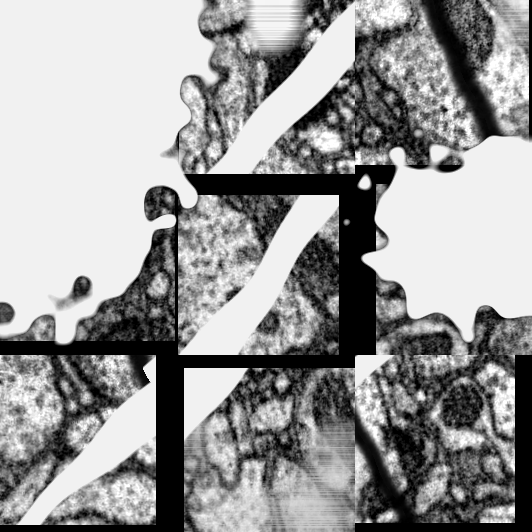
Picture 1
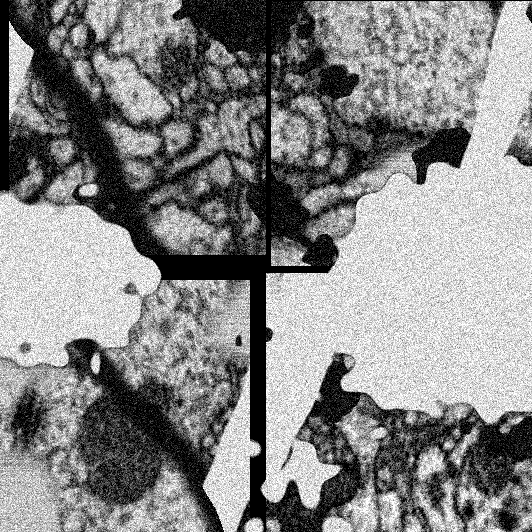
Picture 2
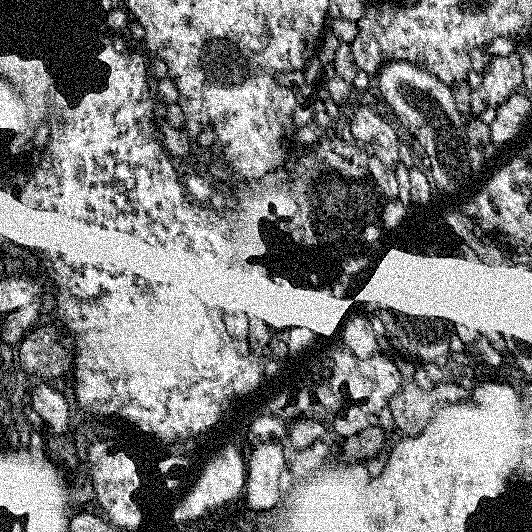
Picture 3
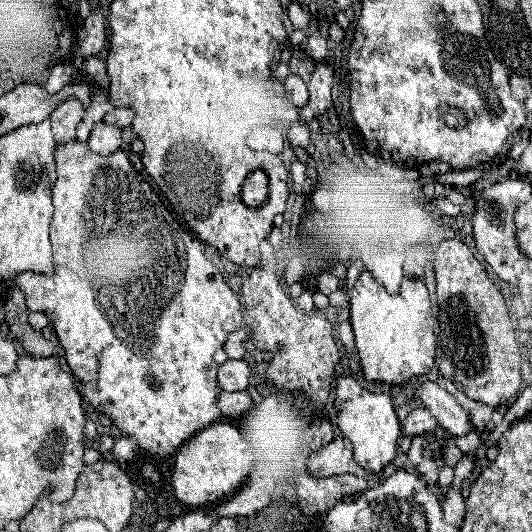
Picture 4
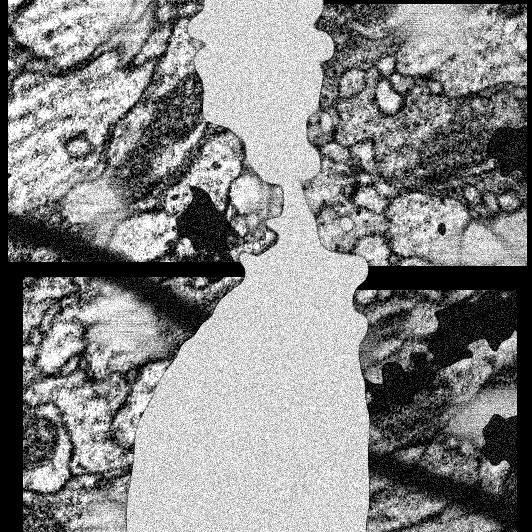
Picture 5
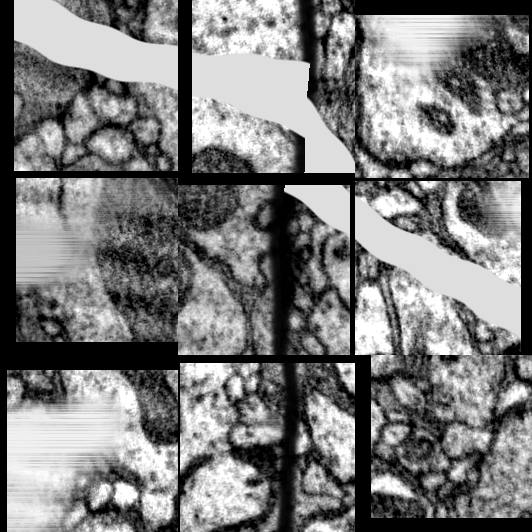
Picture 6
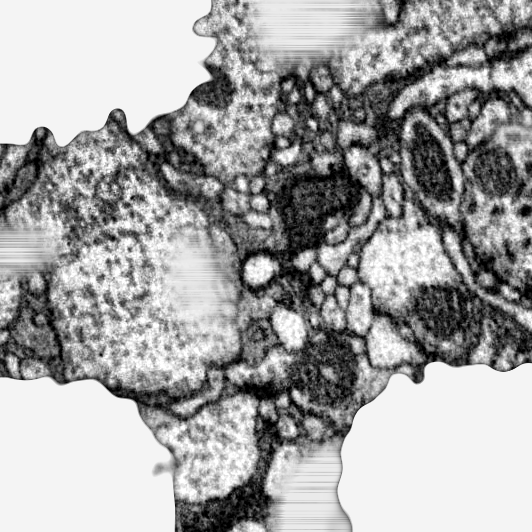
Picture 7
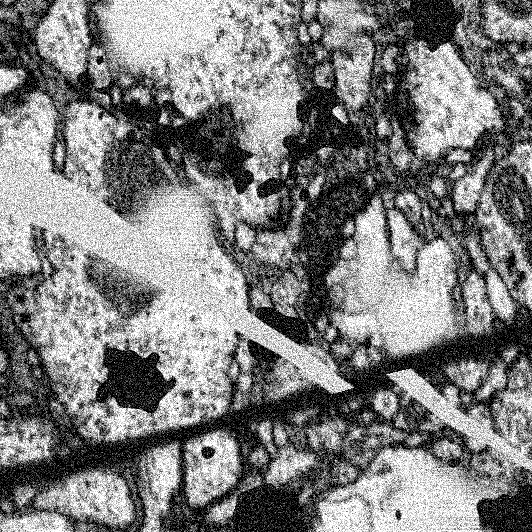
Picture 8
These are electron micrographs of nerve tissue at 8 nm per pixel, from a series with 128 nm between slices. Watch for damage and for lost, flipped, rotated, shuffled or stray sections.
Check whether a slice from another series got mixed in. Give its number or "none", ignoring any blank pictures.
5

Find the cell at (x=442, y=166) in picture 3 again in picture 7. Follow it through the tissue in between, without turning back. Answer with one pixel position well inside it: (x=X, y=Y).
(x=428, y=165)

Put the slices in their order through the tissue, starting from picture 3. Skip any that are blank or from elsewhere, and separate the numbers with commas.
3, 7, 2, 8, 1, 6, 4

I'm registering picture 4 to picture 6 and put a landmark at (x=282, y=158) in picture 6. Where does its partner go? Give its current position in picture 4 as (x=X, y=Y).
(x=249, y=139)

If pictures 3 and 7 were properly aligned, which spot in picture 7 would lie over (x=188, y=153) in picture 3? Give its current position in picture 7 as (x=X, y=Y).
(x=175, y=162)

